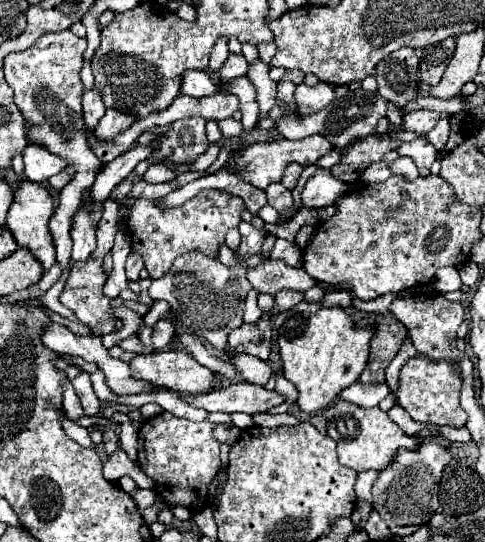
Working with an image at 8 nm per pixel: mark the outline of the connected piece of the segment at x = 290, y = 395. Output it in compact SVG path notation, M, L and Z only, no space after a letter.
M276 375L276 386L275 390L280 392L285 397L285 401L280 406L276 406L267 412L270 414L281 414L286 413L289 408L296 402L298 397L298 391L295 386L284 378L283 375Z

